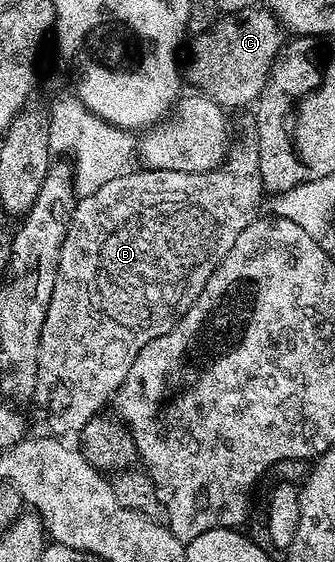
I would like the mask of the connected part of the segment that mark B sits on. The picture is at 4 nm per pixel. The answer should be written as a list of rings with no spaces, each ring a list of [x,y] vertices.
[[[248,132],[239,138],[240,135],[231,143],[224,163],[210,172],[191,174],[190,172],[140,168],[120,179],[107,181],[92,195],[86,195],[77,201],[76,207],[72,210],[72,218],[68,221],[66,240],[62,244],[62,256],[58,260],[58,276],[54,280],[50,308],[46,308],[46,324],[42,324],[42,336],[38,348],[38,380],[36,381],[34,402],[40,405],[41,412],[48,417],[48,426],[52,429],[49,431],[53,435],[75,435],[87,422],[103,411],[100,409],[107,402],[109,405],[110,399],[122,384],[122,380],[126,380],[126,372],[130,372],[130,364],[134,364],[134,356],[138,356],[138,352],[142,352],[142,348],[146,348],[146,344],[150,344],[150,340],[170,332],[170,328],[174,328],[174,324],[178,324],[178,320],[194,304],[194,300],[198,300],[202,288],[206,288],[206,280],[210,280],[210,276],[214,272],[214,268],[218,268],[222,256],[226,256],[226,252],[230,252],[234,240],[238,240],[238,236],[242,236],[244,229],[261,213],[260,201],[264,197],[266,198],[266,191],[258,160],[256,136],[255,133]]]

